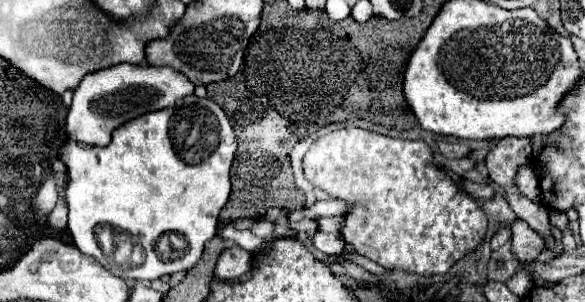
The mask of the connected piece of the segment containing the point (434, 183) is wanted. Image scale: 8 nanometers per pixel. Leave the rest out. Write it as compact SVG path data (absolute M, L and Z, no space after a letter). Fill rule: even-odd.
M351 121L326 125L306 138L309 137L312 138L312 144L302 160L304 176L316 188L352 206L346 214L340 236L354 252L370 260L378 260L378 264L386 270L402 268L408 274L434 276L446 274L460 258L478 250L482 244L488 232L486 212L470 196L462 194L458 184L434 164L432 150L424 140L410 142L390 138L355 127Z

